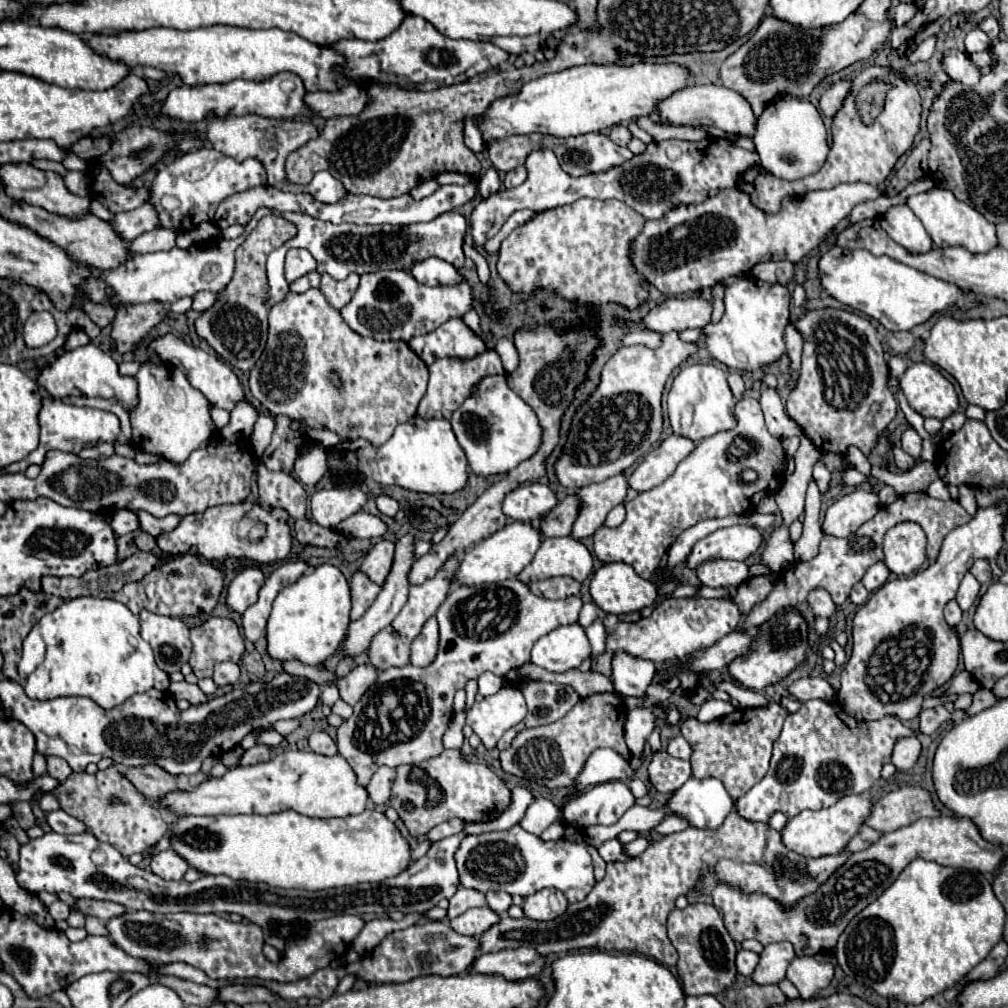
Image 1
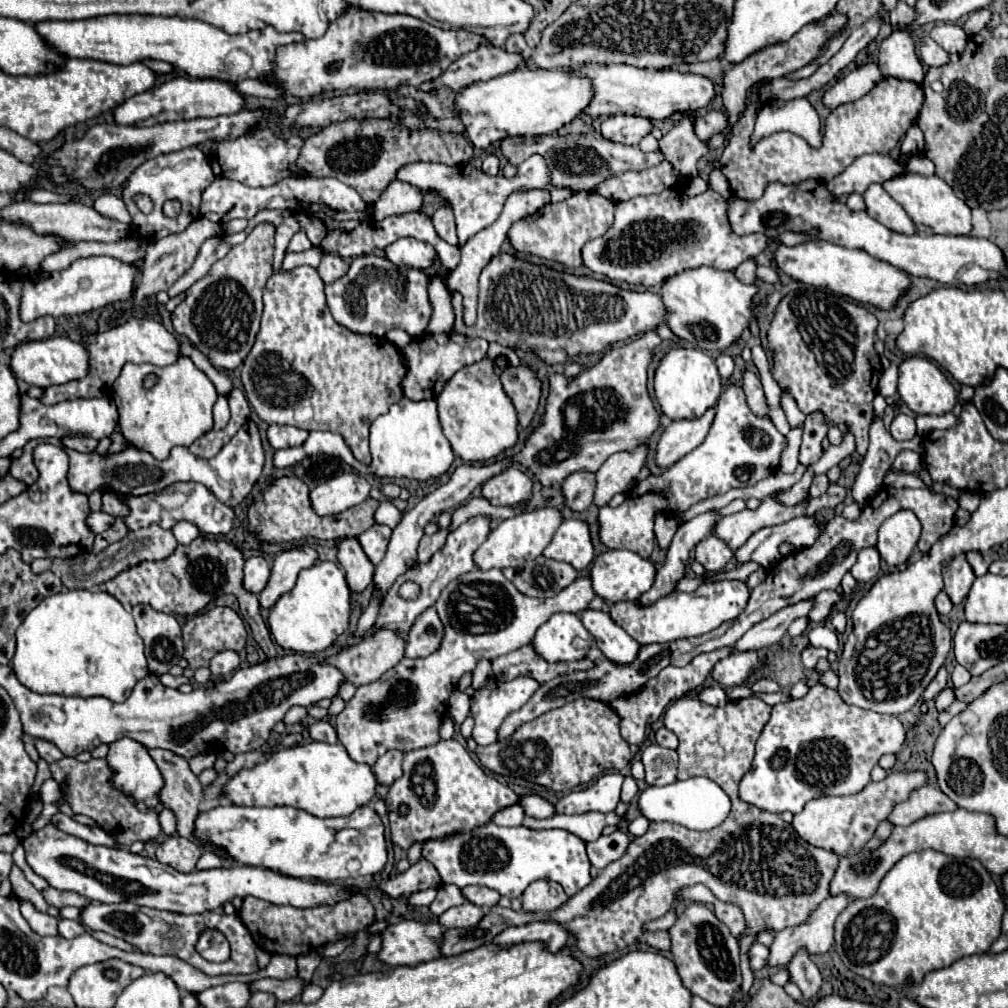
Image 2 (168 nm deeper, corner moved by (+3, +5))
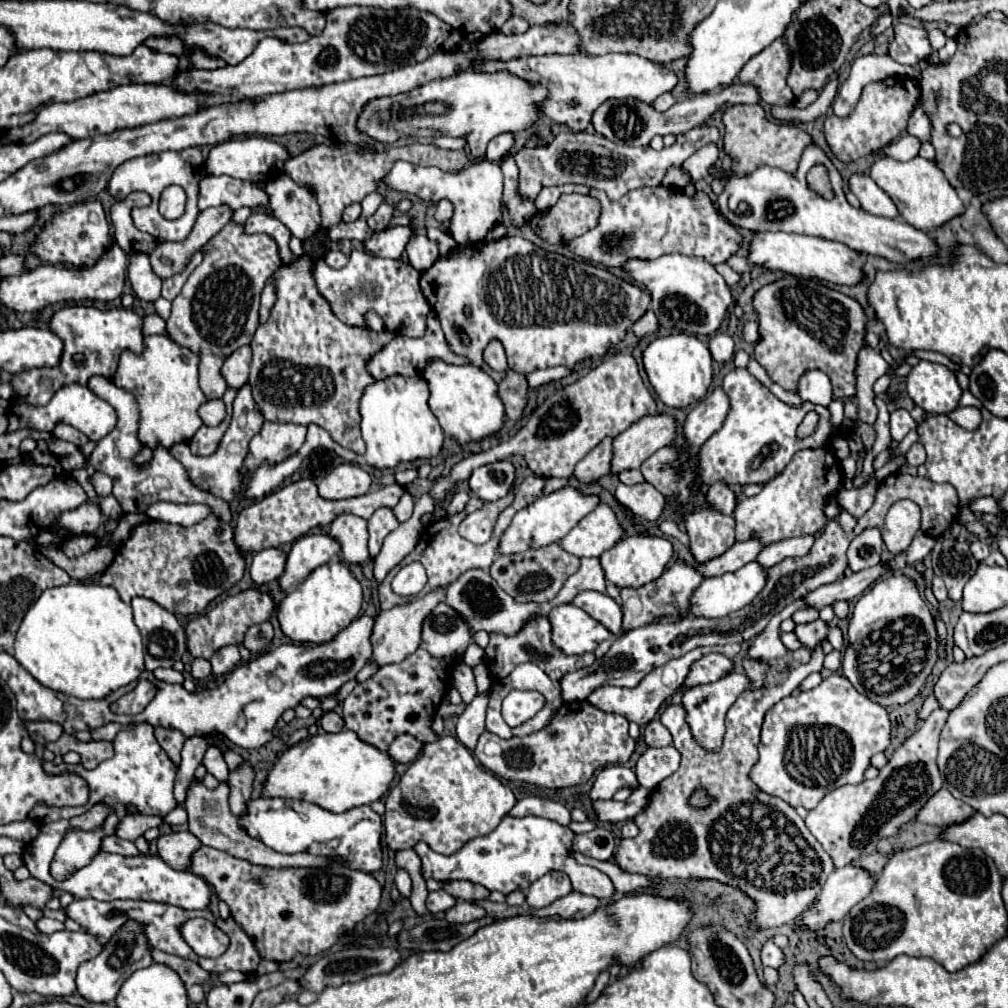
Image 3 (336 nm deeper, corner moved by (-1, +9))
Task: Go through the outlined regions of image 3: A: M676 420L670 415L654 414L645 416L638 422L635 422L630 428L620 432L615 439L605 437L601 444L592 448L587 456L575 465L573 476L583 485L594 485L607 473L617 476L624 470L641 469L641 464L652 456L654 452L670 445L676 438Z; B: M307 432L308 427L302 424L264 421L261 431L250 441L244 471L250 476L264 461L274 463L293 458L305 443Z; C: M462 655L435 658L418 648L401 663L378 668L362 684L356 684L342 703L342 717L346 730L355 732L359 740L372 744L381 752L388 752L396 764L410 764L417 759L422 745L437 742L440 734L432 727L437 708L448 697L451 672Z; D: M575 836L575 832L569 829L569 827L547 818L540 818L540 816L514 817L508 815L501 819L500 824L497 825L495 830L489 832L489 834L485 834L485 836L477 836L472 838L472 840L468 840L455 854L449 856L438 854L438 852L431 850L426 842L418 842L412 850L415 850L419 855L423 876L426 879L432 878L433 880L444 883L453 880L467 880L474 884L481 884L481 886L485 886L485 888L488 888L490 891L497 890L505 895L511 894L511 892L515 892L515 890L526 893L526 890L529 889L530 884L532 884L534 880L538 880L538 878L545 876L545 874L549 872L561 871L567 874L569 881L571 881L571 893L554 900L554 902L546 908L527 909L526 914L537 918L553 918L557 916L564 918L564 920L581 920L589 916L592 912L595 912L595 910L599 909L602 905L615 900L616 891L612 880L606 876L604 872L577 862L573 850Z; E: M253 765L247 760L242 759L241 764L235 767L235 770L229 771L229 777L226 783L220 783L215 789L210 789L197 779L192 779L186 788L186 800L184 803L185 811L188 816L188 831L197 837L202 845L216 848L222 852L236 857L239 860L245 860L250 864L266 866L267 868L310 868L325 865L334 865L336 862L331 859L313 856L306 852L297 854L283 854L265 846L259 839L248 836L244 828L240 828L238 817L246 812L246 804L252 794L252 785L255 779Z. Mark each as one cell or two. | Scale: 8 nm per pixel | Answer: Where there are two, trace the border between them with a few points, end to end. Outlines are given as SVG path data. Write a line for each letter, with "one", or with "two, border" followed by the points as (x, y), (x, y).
A: two, border (612, 439), (612, 457), (608, 473)
B: one
C: two, border (422, 744), (413, 735), (401, 733), (388, 746), (388, 751)
D: two, border (572, 891), (593, 895), (601, 905)
E: two, border (226, 782), (228, 786), (227, 801), (229, 809), (234, 815), (238, 816)

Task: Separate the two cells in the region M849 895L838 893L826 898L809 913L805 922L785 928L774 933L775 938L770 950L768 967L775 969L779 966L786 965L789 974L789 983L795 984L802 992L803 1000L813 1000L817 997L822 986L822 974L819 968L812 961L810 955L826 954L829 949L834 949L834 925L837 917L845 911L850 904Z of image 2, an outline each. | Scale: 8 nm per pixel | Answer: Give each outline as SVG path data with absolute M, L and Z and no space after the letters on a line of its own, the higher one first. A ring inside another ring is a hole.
M844 893L826 896L826 898L817 905L817 908L814 908L813 912L809 913L805 922L798 924L798 926L776 931L774 933L774 942L771 944L771 947L769 947L770 956L768 959L768 967L775 969L776 967L789 964L793 955L802 949L806 949L810 955L826 954L829 949L834 949L835 922L839 914L845 911L850 901L849 895Z
M806 949L795 953L786 965L789 983L795 984L802 992L803 1000L813 1000L817 997L822 986L822 974Z

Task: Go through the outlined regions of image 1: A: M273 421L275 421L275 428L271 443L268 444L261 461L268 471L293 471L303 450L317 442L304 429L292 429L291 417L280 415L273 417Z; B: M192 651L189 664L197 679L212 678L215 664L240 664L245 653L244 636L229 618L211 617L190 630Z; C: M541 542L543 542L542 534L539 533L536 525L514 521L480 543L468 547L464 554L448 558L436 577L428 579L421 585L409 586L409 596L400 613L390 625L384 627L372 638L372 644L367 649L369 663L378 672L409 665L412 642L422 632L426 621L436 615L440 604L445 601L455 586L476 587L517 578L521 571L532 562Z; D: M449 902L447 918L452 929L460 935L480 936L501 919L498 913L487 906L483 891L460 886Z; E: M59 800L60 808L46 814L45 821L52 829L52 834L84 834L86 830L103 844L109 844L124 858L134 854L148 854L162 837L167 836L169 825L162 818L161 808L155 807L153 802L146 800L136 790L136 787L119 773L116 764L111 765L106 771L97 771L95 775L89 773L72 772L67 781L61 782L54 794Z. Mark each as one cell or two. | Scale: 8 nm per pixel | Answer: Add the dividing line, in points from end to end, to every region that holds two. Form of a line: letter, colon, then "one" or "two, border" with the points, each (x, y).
A: one
B: one
C: two, border (459, 555), (458, 563), (451, 575), (451, 581), (455, 585)
D: two, border (487, 906), (468, 908), (449, 920)
E: two, border (60, 808), (79, 820), (87, 829)

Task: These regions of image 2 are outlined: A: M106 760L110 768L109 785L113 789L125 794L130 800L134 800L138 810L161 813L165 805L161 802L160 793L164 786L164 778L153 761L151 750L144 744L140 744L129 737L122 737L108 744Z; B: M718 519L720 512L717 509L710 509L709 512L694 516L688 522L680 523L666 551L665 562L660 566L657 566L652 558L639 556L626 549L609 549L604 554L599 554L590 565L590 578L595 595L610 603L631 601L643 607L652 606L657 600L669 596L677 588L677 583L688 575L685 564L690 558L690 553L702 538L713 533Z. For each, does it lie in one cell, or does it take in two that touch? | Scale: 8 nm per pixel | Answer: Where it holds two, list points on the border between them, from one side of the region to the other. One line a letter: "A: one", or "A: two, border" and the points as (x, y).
A: one
B: two, border (658, 566), (650, 588), (636, 602)

